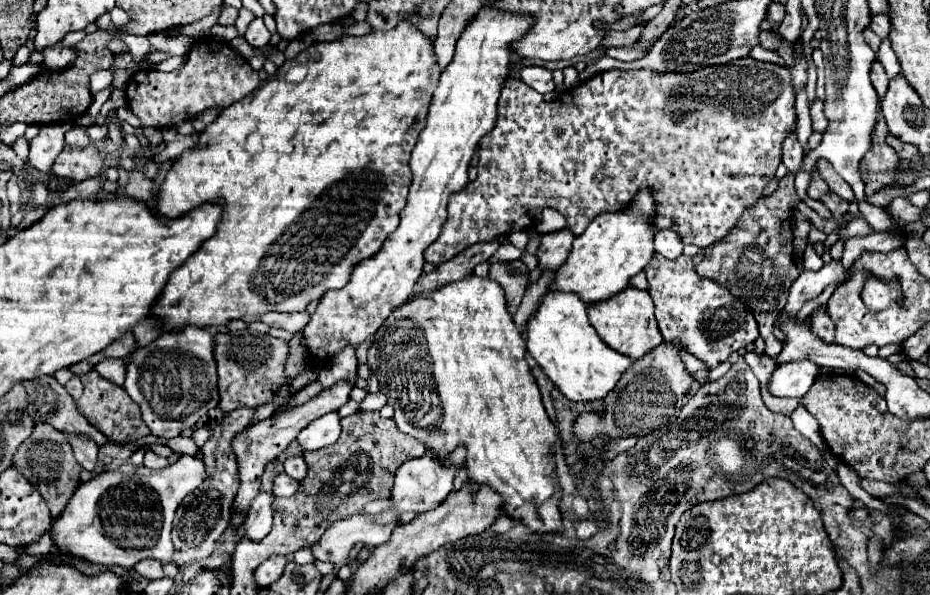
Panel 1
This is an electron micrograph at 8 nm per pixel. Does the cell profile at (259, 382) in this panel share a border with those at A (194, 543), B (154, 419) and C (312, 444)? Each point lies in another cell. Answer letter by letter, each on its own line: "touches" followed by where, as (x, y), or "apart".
A: touches (239, 408)
B: touches (216, 370)
C: apart

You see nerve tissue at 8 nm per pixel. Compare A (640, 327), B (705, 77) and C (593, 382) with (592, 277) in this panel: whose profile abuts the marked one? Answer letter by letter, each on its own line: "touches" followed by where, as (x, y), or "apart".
A: touches (608, 298)
B: touches (626, 209)
C: touches (569, 292)

